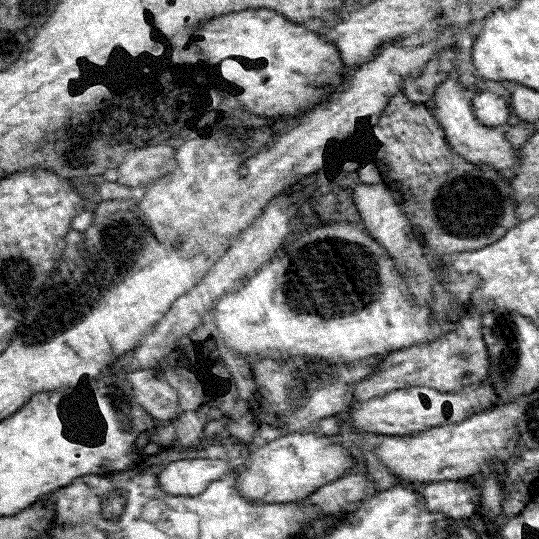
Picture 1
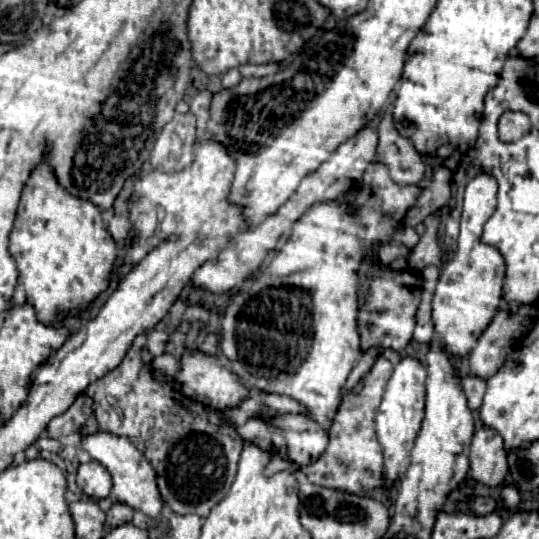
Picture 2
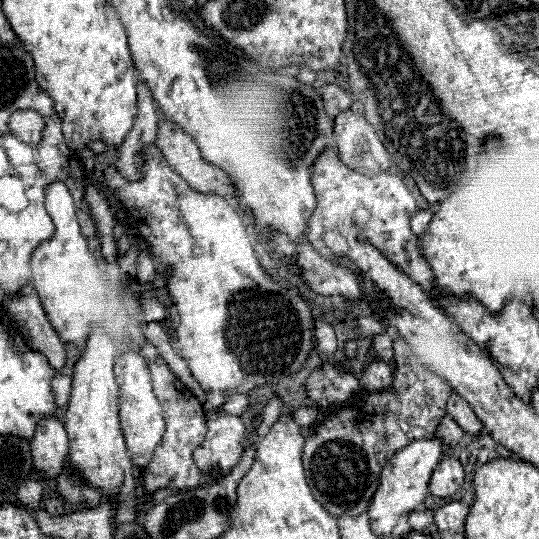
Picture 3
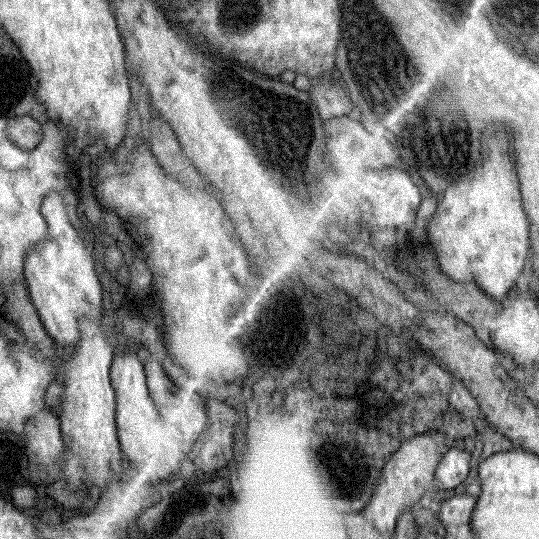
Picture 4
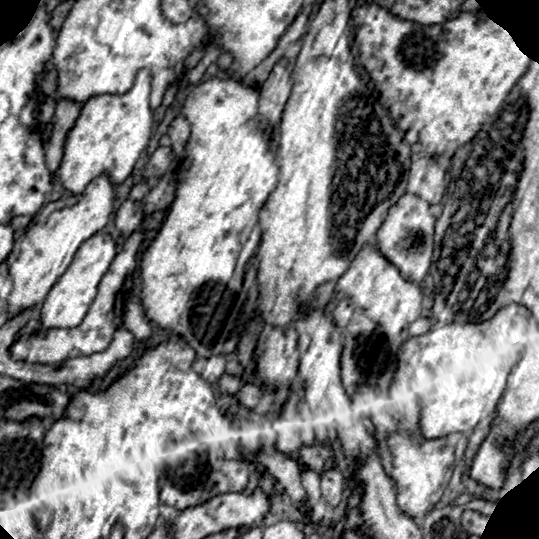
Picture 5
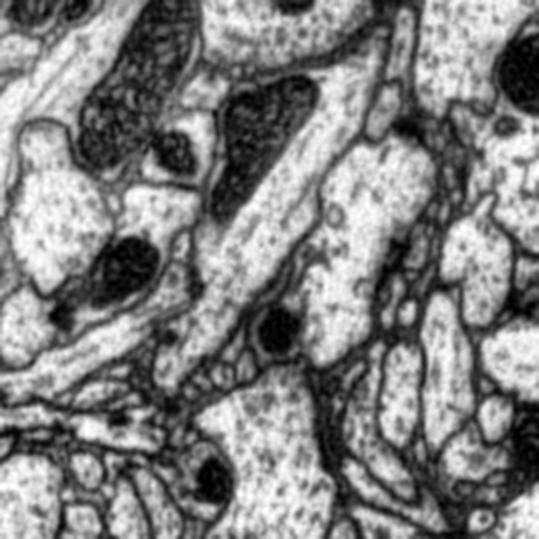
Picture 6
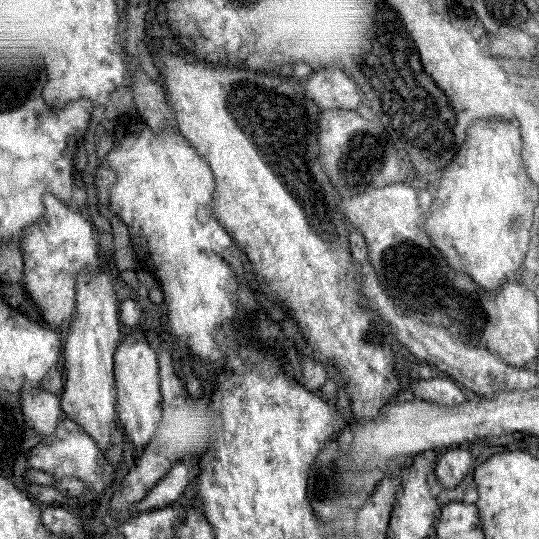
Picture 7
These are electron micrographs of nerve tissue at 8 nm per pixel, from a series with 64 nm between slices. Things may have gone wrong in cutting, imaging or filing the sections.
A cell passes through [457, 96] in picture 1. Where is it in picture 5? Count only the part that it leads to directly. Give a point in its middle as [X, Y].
[191, 526]

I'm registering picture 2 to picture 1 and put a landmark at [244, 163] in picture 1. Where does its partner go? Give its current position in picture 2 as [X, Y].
[164, 238]

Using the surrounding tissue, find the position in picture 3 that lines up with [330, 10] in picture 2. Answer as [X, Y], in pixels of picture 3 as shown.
[208, 10]

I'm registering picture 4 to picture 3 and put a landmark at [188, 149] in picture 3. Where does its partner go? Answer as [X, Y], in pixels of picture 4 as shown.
[184, 155]

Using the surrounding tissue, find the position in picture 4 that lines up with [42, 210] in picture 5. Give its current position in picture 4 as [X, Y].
[58, 372]

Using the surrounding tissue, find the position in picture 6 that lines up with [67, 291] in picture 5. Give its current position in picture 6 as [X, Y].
[404, 411]

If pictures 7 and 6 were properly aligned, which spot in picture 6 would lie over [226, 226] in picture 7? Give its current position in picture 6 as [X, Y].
[312, 226]

